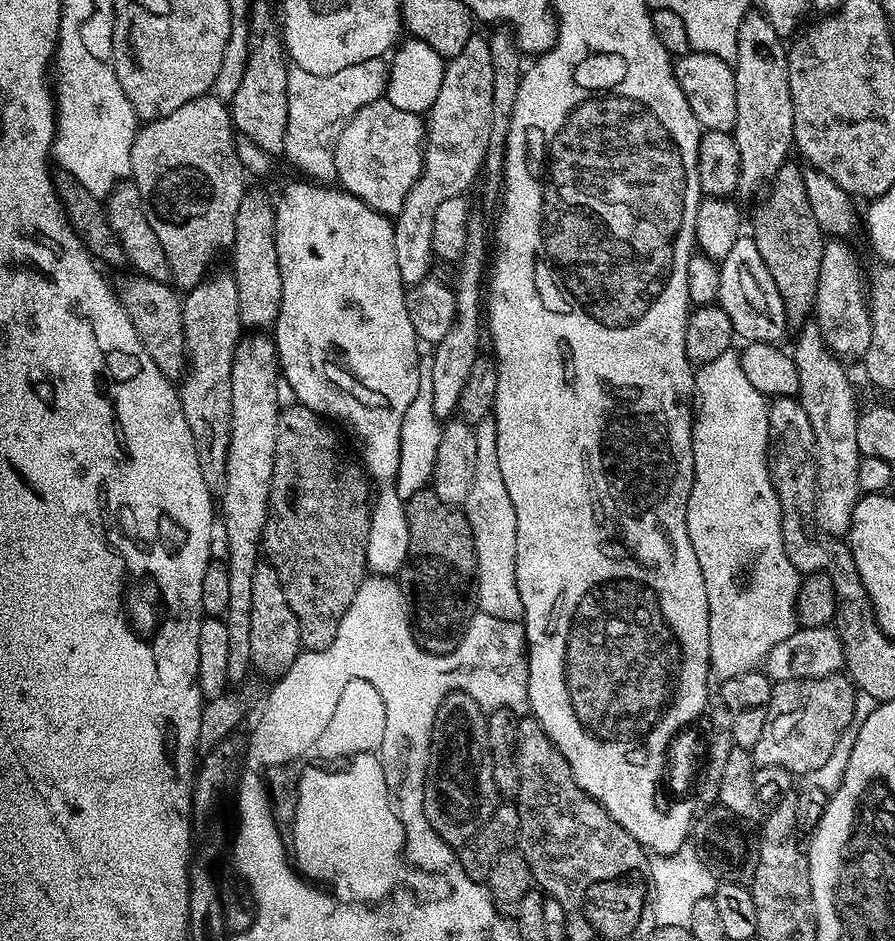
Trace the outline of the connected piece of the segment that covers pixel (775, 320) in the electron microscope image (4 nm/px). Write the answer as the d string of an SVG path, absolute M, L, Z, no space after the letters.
M742 234L738 242L734 242L730 254L726 254L726 258L719 261L719 265L722 286L718 303L722 310L726 310L730 322L734 322L737 337L744 342L780 342L784 331L790 327L790 321L784 303L780 301L778 286L751 235Z

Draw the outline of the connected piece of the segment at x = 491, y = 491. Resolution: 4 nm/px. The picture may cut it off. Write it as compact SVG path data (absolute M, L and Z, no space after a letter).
M492 422L475 425L475 429L478 438L478 467L474 470L474 486L470 488L470 494L462 505L462 511L467 516L470 530L474 534L478 573L477 609L502 621L521 621L524 606L517 586L518 518L514 518L514 502L510 502L506 482L502 479L502 469L498 466L498 434L495 423Z

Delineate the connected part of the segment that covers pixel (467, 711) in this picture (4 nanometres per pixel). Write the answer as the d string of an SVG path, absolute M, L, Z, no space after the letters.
M452 692L437 710L436 722L439 728L432 741L424 809L433 830L460 850L471 845L486 822L490 822L498 803L492 755L488 749L488 718L477 700L464 692Z

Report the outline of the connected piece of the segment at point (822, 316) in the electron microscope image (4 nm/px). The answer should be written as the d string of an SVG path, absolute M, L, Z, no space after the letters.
M832 238L824 245L814 320L824 333L824 342L833 356L848 361L855 356L862 358L866 350L870 350L872 315L868 309L866 272L860 269L855 250L843 239Z

